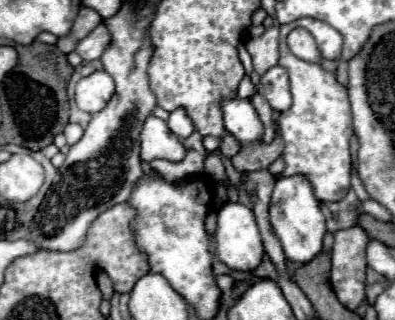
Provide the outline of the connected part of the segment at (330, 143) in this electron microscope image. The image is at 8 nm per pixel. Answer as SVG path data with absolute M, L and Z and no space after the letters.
M302 17L288 25L280 25L280 59L278 65L288 71L292 105L278 117L278 135L282 135L286 163L282 175L304 175L318 201L340 201L350 189L350 101L346 87L338 83L336 73L326 71L320 63L308 63L290 53L286 37L292 29L304 27L316 39L322 59L338 59L342 53L342 35L324 21Z

